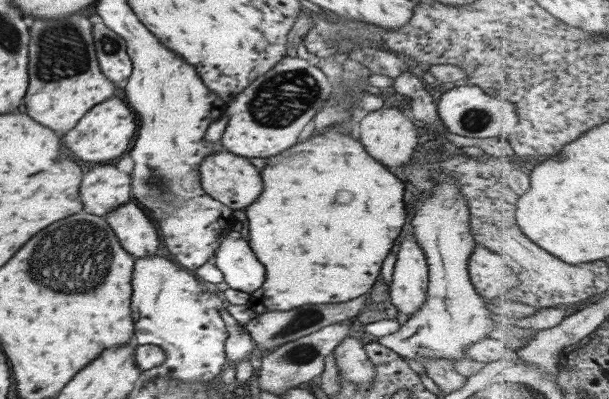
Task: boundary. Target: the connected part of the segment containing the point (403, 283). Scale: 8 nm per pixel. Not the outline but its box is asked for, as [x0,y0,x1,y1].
[389,237,427,315]

